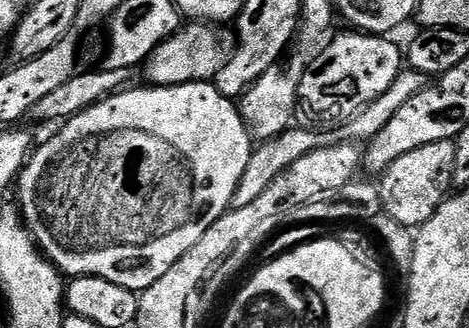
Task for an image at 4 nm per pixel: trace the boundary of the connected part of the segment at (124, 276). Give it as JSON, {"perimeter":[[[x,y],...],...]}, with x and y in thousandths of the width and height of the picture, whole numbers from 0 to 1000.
{"perimeter":[[[448,247],[405,250],[384,262],[316,259],[313,274],[279,271],[264,268],[237,296],[217,299],[213,311],[188,323],[171,348],[158,348],[119,393],[128,396],[94,445],[77,442],[55,506],[41,521],[36,582],[41,579],[38,637],[64,723],[128,838],[145,851],[213,848],[258,878],[303,890],[343,854],[343,841],[352,841],[352,829],[360,829],[360,817],[369,817],[369,805],[386,793],[386,780],[394,780],[394,768],[403,768],[403,756],[412,756],[412,744],[420,744],[420,732],[429,732],[429,720],[437,720],[437,707],[446,707],[461,671],[484,646],[525,503],[531,500],[539,427],[527,412],[503,314],[478,293]]]}

